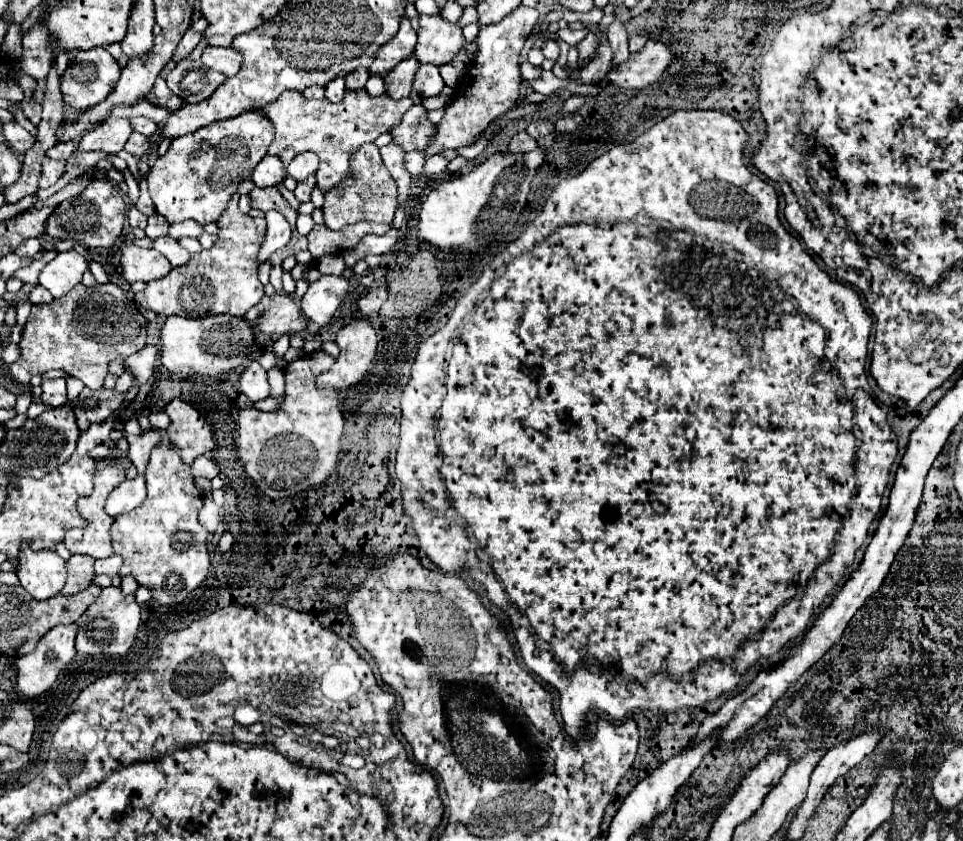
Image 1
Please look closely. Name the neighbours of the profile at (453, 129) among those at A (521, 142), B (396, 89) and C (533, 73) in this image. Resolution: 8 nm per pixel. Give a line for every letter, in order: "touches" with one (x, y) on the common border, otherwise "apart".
A: apart
B: apart
C: touches (520, 72)

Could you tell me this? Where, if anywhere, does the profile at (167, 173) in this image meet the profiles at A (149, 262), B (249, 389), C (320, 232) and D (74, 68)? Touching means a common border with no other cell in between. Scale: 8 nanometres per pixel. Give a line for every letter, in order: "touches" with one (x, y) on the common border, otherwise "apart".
A: apart
B: apart
C: apart
D: apart

